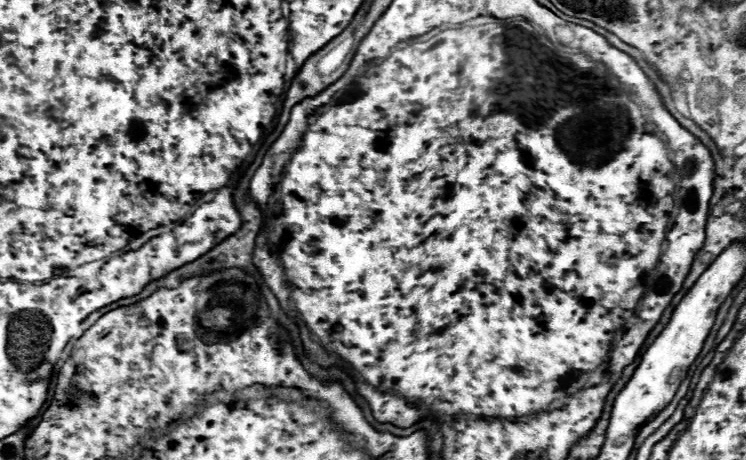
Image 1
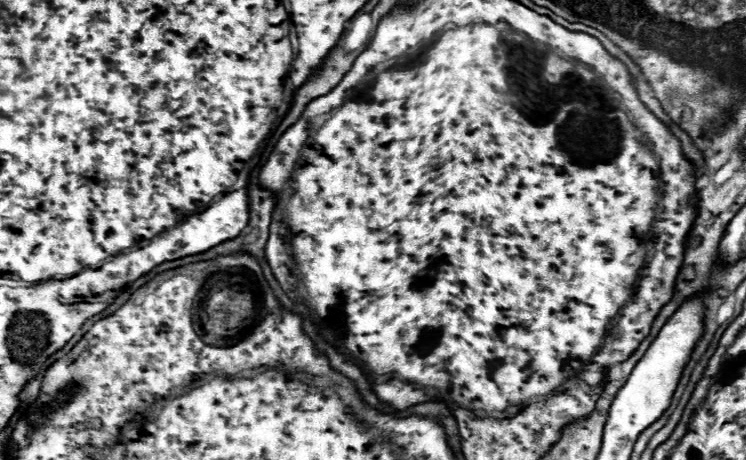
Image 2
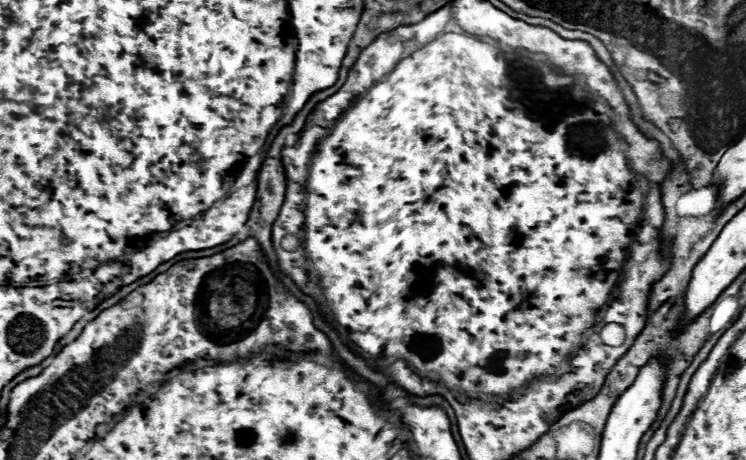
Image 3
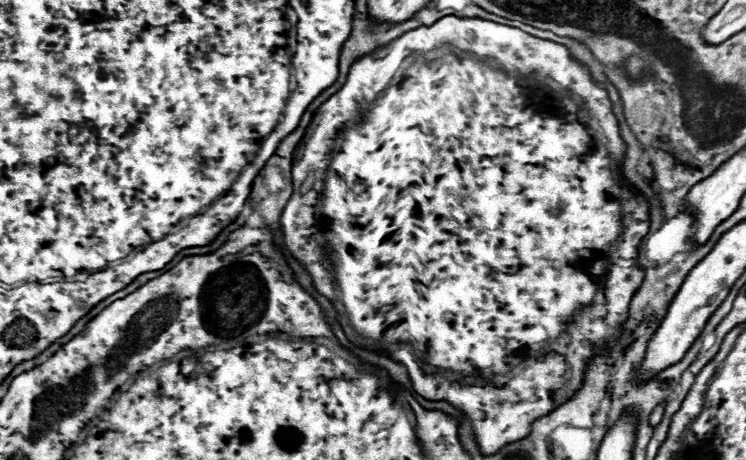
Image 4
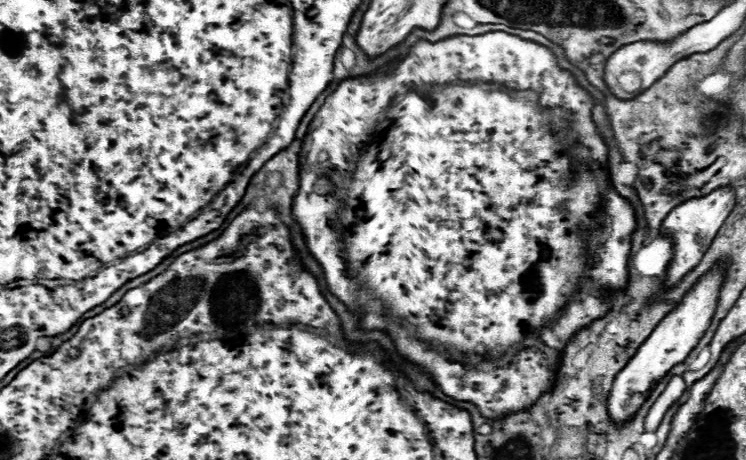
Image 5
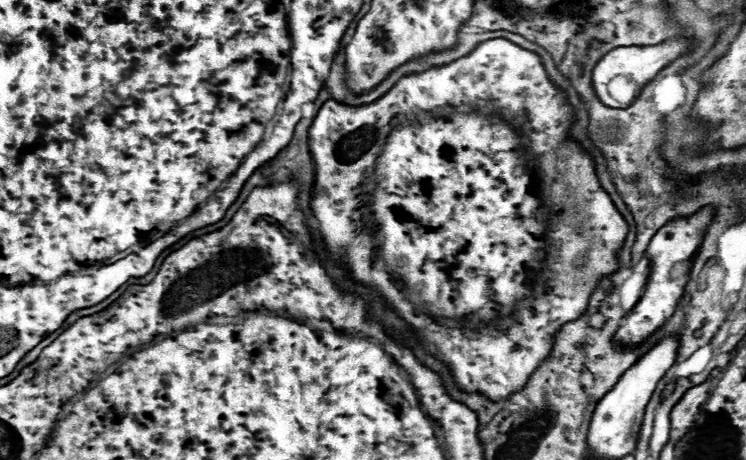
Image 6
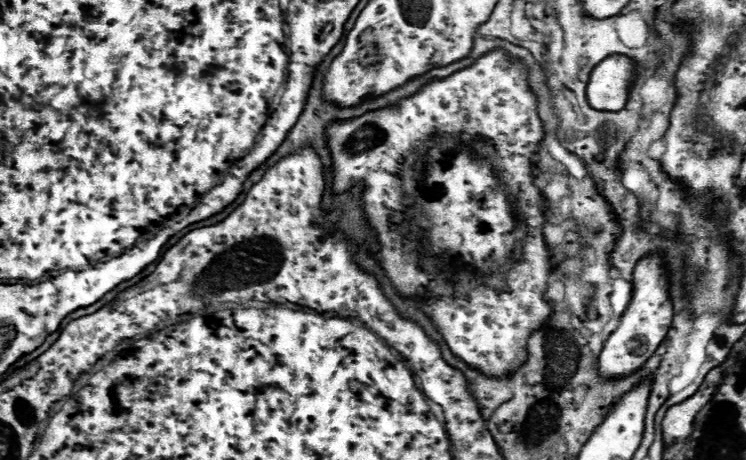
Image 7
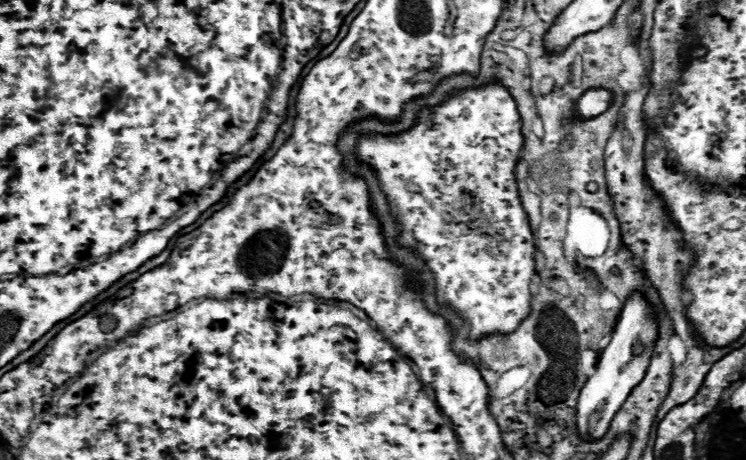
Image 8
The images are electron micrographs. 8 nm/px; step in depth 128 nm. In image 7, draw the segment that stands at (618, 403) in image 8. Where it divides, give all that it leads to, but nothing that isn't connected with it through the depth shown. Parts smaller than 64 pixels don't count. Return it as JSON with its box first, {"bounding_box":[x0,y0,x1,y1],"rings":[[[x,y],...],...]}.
{"bounding_box":[598,256,674,380],"rings":[[[658,256],[640,260],[632,276],[630,304],[622,314],[620,326],[610,334],[598,356],[598,376],[604,380],[618,380],[620,376],[630,376],[632,372],[640,370],[664,340],[672,324],[672,312],[674,310],[668,296],[668,278],[664,274],[662,260]]]}

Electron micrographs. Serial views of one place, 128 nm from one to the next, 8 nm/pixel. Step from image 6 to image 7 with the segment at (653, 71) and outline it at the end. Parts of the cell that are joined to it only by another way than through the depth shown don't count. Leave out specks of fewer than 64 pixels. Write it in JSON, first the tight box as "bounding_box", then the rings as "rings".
{"bounding_box":[586,56,632,112],"rings":[[[626,56],[604,58],[590,74],[586,88],[588,104],[596,110],[606,112],[622,110],[628,98],[632,74],[632,60],[628,60]]]}

